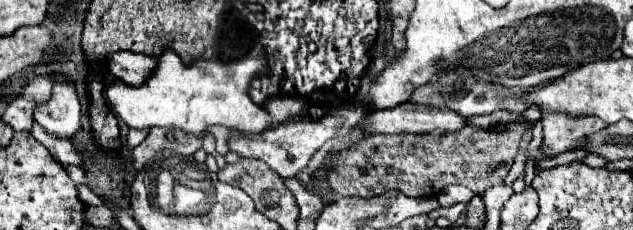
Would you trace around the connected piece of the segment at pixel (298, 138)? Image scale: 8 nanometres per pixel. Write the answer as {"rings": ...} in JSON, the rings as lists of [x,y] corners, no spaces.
{"rings":[[[324,116],[322,120],[294,120],[284,124],[274,124],[272,128],[260,132],[260,134],[246,134],[240,130],[232,130],[232,136],[228,140],[230,152],[236,152],[242,158],[254,158],[266,162],[274,172],[278,172],[282,178],[296,176],[312,158],[312,154],[330,138],[336,136],[336,132],[342,128],[344,120],[340,116]]]}

